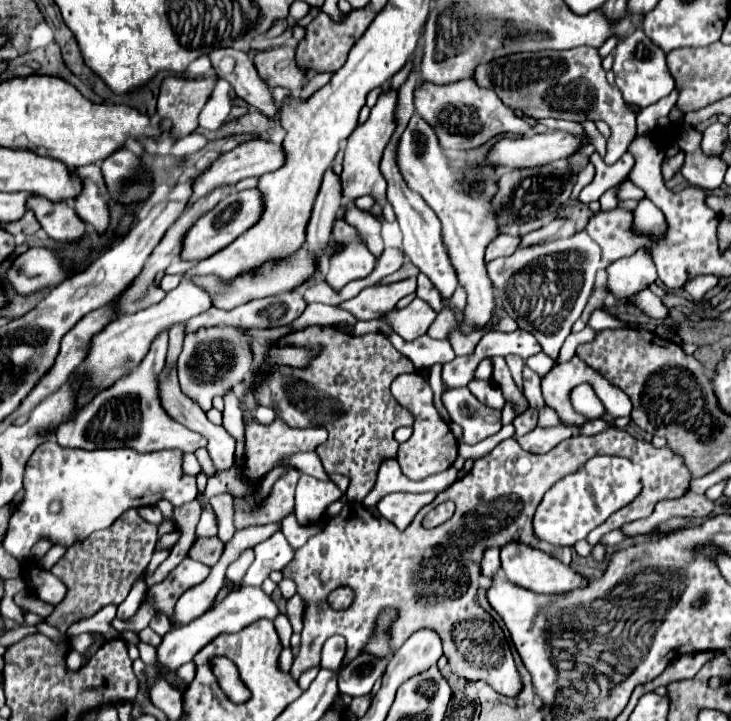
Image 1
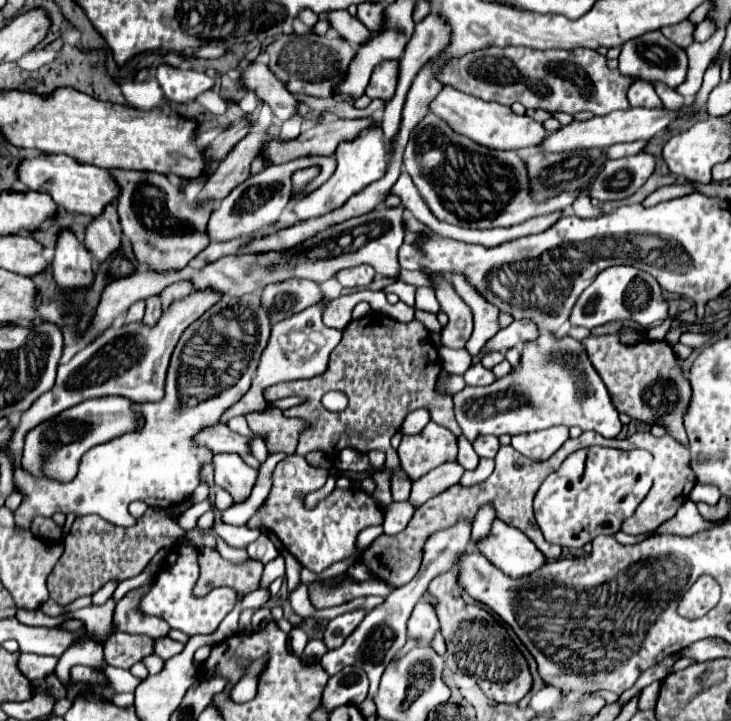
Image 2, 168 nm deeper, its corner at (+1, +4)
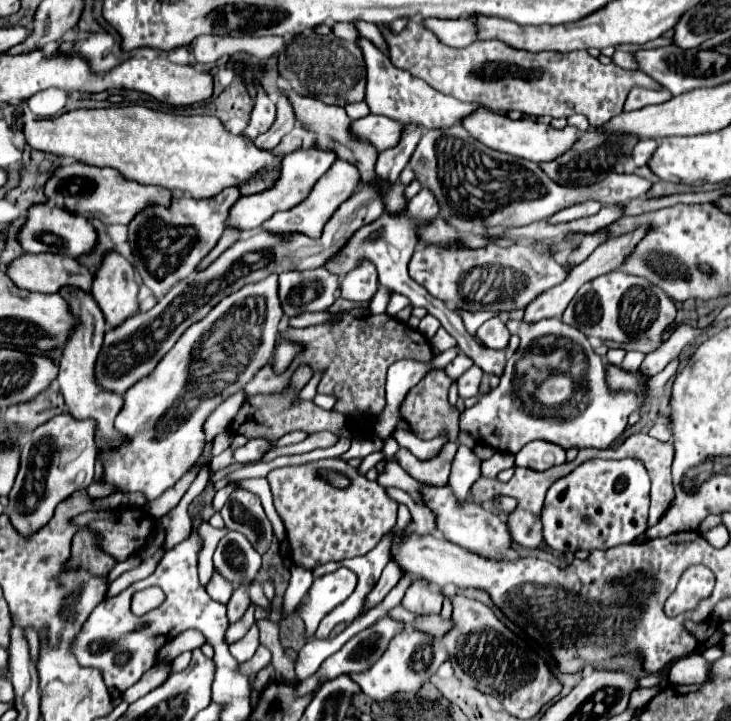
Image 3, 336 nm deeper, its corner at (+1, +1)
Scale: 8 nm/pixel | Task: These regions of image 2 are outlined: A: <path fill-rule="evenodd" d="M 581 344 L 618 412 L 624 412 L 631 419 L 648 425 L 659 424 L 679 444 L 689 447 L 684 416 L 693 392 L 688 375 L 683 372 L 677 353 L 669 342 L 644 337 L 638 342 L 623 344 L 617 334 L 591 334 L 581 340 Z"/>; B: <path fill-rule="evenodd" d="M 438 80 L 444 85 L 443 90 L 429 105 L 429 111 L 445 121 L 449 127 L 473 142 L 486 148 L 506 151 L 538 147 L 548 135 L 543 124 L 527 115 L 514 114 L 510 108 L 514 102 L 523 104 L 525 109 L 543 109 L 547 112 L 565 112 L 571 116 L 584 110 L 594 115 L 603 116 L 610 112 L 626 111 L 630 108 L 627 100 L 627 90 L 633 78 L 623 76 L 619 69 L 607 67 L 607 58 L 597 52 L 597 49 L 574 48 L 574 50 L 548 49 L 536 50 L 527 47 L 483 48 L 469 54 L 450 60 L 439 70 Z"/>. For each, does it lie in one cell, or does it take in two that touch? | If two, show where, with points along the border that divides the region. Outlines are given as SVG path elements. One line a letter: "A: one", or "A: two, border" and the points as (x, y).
A: one
B: two, border (444, 87), (452, 86), (485, 100), (497, 101), (510, 106)

